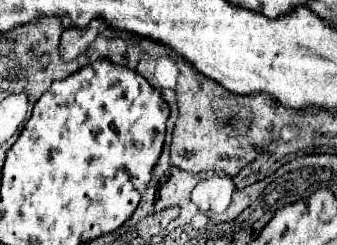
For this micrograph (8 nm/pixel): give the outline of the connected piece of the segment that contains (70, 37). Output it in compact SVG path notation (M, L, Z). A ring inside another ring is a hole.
M92 21L86 29L74 29L74 25L64 29L62 41L60 41L62 59L64 61L72 61L78 55L82 55L88 49L88 45L96 39L100 25L102 25L102 21Z

